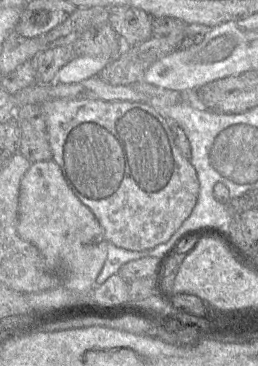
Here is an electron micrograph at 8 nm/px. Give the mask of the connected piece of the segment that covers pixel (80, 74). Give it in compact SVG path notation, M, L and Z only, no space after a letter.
M74 56L56 75L56 82L71 84L97 76L112 59Z

